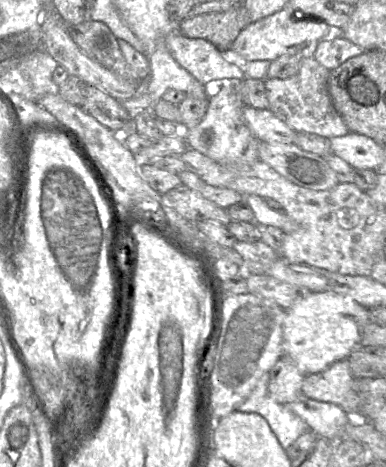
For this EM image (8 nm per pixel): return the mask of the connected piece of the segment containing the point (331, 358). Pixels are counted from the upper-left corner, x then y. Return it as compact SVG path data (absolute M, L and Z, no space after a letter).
M302 292L295 303L284 310L283 355L290 357L304 376L346 359L360 346L363 331L370 322L368 308L334 292Z

